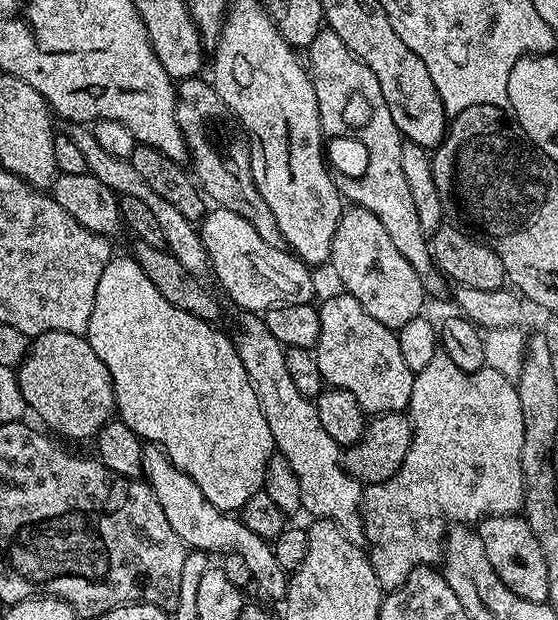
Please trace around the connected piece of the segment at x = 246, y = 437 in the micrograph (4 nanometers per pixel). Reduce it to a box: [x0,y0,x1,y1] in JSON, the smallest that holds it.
[85,255,275,511]

